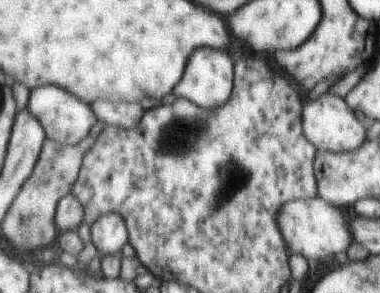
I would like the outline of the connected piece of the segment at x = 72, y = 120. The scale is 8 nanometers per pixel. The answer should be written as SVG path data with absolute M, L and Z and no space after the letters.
M41 86L35 92L31 92L28 111L33 117L39 119L50 139L69 146L79 144L86 139L98 119L90 105L67 89L61 90L57 86Z

